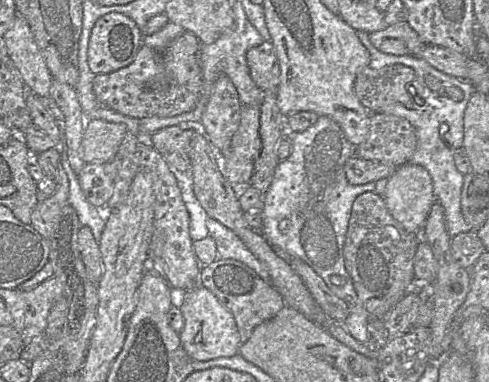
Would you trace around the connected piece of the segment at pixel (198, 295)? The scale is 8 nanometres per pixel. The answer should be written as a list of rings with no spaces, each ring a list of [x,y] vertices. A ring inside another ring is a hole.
[[[203,286],[185,290],[180,311],[184,318],[184,326],[178,335],[191,359],[207,361],[219,357],[232,357],[239,353],[240,336],[235,318],[210,290]]]

